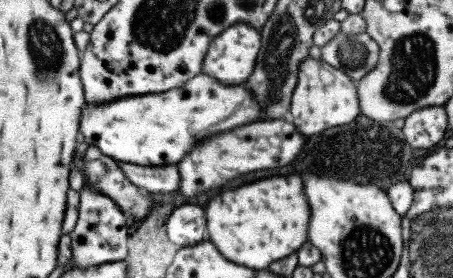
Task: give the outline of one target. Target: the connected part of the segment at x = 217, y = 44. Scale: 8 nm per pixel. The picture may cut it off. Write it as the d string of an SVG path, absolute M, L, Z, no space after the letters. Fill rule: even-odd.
M244 24L230 26L211 41L203 61L202 72L224 85L243 85L255 68L260 48L261 35L258 29Z

